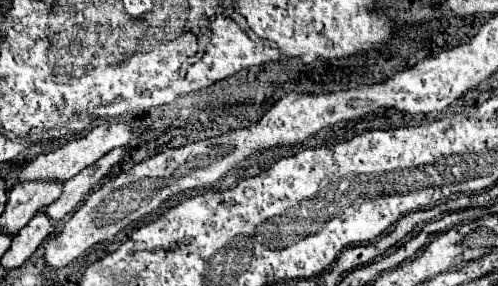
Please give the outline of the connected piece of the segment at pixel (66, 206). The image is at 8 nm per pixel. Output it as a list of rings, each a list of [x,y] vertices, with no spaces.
[[[126,145],[118,147],[110,153],[106,153],[102,159],[98,159],[94,165],[82,169],[78,175],[68,179],[62,195],[54,203],[50,203],[50,207],[46,207],[46,215],[50,215],[50,219],[54,219],[54,221],[60,221],[64,215],[76,211],[76,207],[88,197],[88,193],[94,189],[94,185],[100,183],[102,177],[108,175],[114,165],[124,161],[128,151],[130,149]]]

